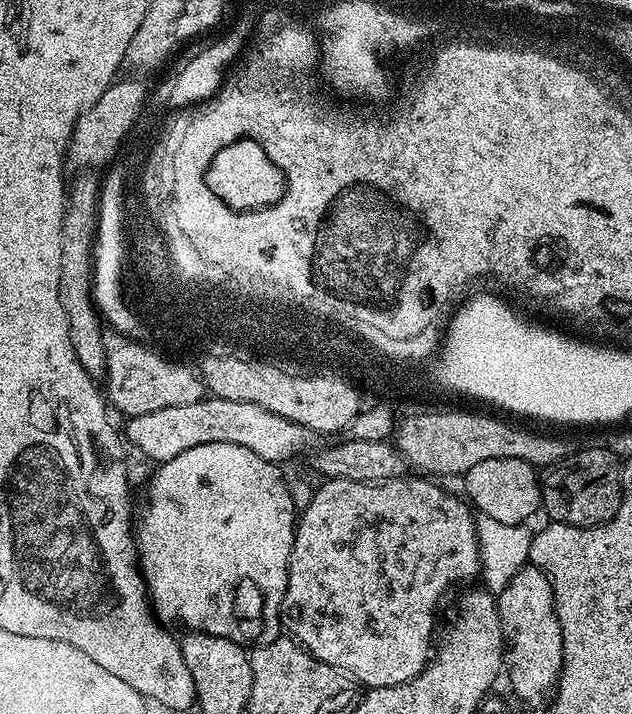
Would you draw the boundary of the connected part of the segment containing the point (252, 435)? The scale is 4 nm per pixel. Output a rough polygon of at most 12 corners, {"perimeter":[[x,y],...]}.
{"perimeter":[[214,395],[138,414],[127,443],[155,462],[210,442],[285,462],[308,429]]}

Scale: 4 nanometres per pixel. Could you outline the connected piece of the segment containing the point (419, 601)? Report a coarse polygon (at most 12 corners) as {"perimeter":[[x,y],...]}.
{"perimeter":[[325,479],[296,522],[283,631],[365,689],[432,658],[480,575],[431,479]]}

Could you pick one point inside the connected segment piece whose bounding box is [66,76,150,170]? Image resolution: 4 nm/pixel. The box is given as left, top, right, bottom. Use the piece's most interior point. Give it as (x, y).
(97, 137)

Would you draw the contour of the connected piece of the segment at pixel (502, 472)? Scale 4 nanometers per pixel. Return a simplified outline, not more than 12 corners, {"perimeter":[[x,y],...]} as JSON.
{"perimeter":[[486,458],[464,473],[463,495],[507,524],[541,511],[537,469]]}

